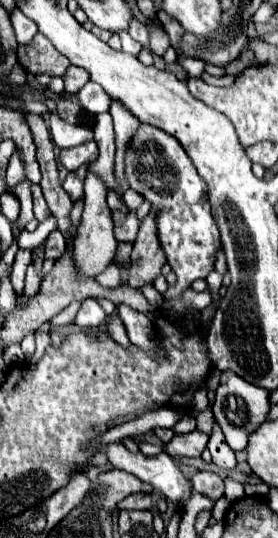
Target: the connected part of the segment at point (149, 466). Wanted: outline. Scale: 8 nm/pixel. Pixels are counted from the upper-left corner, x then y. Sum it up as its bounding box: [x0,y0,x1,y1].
[106,442,190,506]

